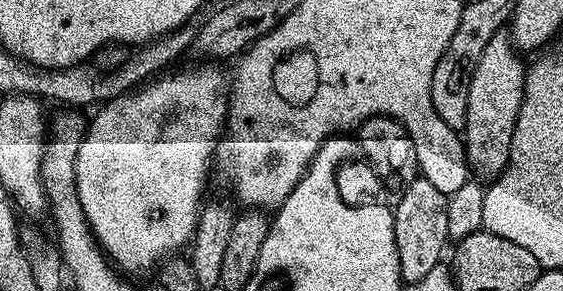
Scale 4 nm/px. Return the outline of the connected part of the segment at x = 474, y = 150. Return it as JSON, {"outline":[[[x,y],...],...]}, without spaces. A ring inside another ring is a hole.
{"outline":[[[501,31],[489,39],[481,59],[477,59],[477,71],[473,71],[473,79],[469,83],[469,115],[467,128],[462,130],[461,136],[467,147],[470,176],[483,183],[495,183],[507,171],[513,131],[521,111],[527,78],[528,66],[523,65],[522,59],[520,50],[511,42],[510,36]]]}

